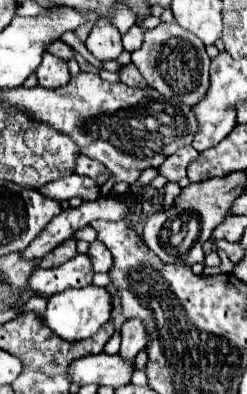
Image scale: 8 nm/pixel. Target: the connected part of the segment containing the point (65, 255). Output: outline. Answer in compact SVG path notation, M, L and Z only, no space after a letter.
M70 239L70 241L66 241L66 245L60 245L60 247L56 247L52 253L48 253L48 255L40 261L40 267L50 269L50 267L54 267L54 265L62 265L62 263L70 261L70 259L76 257L76 255L78 255L78 251L76 251L76 241Z

